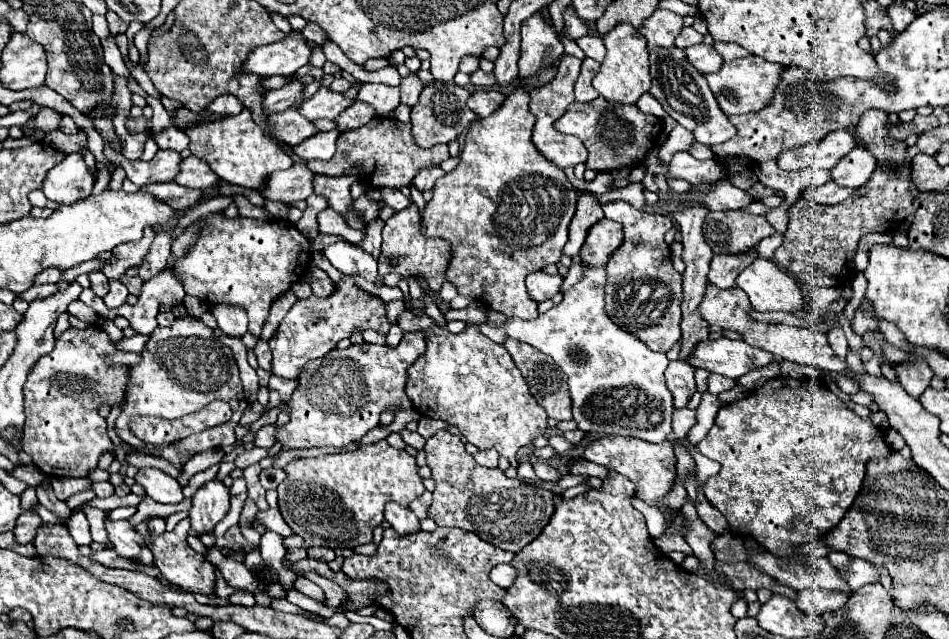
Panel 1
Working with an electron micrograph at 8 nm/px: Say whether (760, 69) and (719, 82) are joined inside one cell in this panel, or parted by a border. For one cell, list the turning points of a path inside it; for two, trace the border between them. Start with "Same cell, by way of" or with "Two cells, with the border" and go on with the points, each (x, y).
Same cell, by way of (739, 78)

